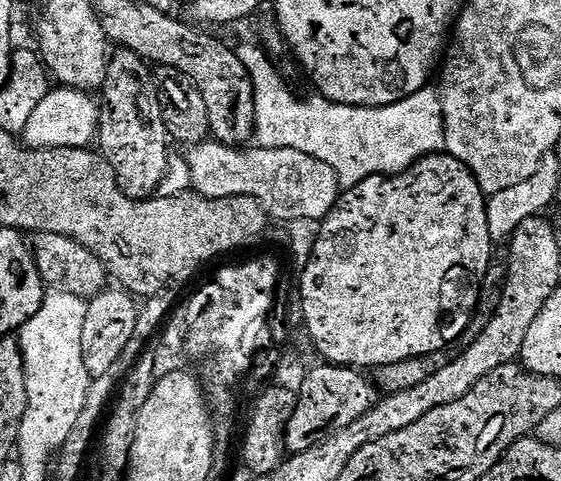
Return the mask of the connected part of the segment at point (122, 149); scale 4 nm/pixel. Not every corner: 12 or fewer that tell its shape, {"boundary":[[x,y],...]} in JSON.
{"boundary":[[118,48],[95,138],[132,201],[169,173],[150,62]]}

